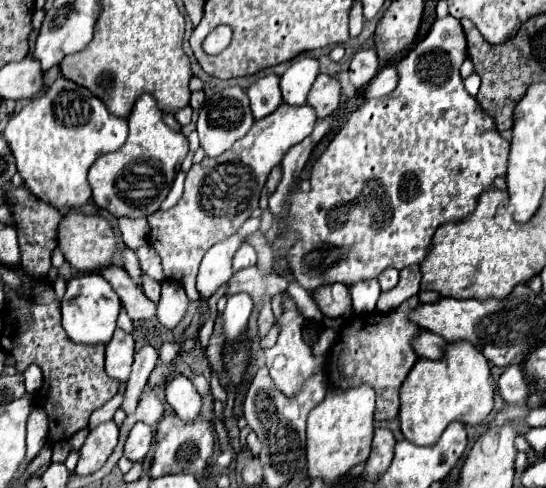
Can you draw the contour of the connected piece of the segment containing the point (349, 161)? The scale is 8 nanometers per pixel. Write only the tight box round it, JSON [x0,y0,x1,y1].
[286,17,510,291]

